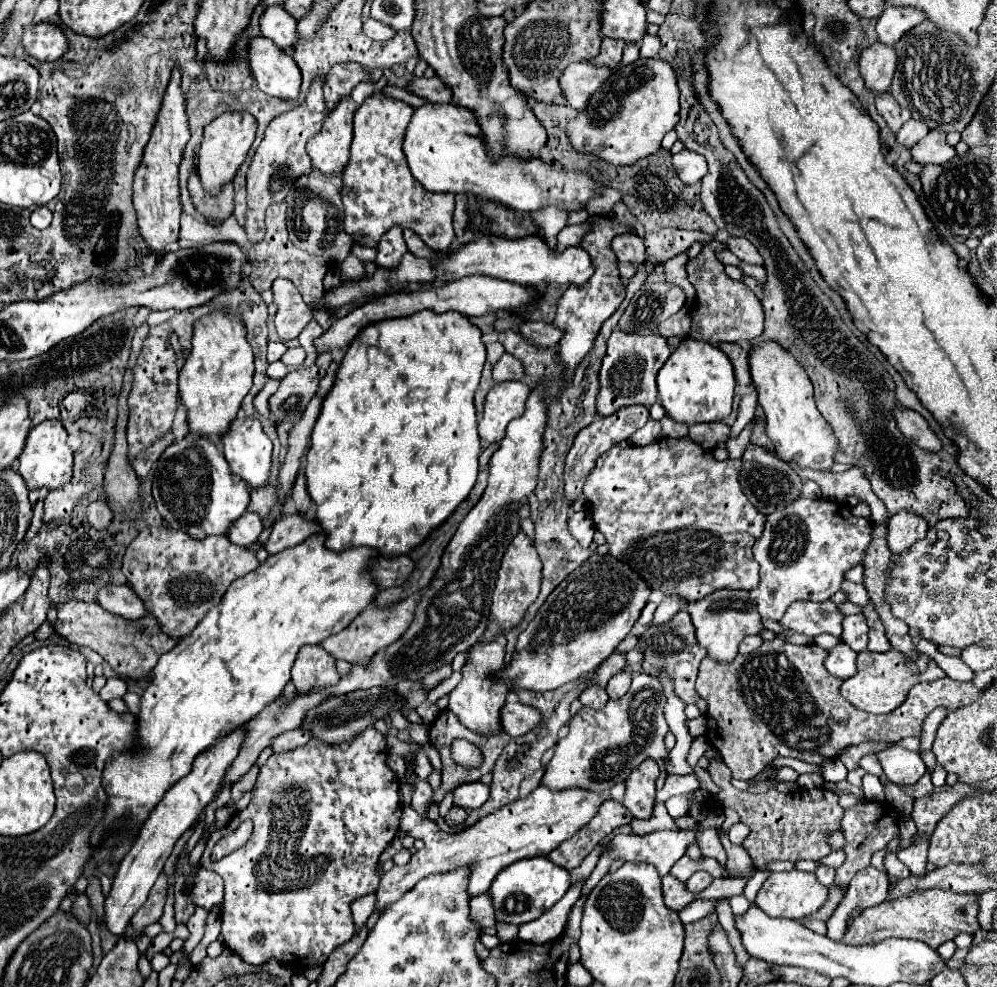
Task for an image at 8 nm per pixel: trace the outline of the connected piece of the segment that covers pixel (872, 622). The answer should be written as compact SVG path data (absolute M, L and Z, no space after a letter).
M867 603L861 613L865 615L867 625L869 625L869 645L867 645L867 649L869 649L869 651L889 651L891 645L889 645L889 641L887 641L887 637L885 637L883 623L881 623L877 611L873 609L873 605Z

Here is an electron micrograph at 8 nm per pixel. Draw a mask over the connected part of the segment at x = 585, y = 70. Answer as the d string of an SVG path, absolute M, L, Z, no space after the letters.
M587 61L581 63L571 63L565 73L559 77L561 93L565 99L565 105L581 111L585 109L589 97L603 85L603 81L611 75L613 71L607 67L593 67Z

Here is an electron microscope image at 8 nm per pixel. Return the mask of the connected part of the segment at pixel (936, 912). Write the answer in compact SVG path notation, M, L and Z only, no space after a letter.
M925 889L925 893L909 893L901 899L883 901L875 907L867 907L847 929L843 941L845 943L877 943L889 937L901 939L917 939L925 941L931 949L937 949L945 941L955 939L959 933L975 935L979 931L979 895L959 895L949 893L945 889Z

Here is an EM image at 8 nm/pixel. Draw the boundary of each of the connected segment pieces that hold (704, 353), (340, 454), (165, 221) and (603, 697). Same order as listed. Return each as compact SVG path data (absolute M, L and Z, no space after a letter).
M685 339L665 361L657 375L659 399L667 415L677 423L707 423L723 421L731 413L735 377L727 355L711 343Z
M419 311L409 317L387 319L375 325L365 327L359 337L349 345L341 367L337 371L337 379L333 389L323 401L319 419L315 423L311 435L311 449L307 453L305 465L305 479L307 479L307 493L315 501L315 521L321 525L325 533L325 547L333 551L343 551L349 547L369 547L377 549L381 557L393 559L399 555L407 555L419 543L423 543L433 529L445 523L449 515L467 499L469 491L477 479L477 459L481 453L479 435L477 435L477 413L473 405L473 395L481 379L481 369L485 363L485 345L481 341L481 331L461 313L433 313L433 311Z
M173 69L171 81L165 89L161 111L157 115L153 133L149 137L149 143L145 145L145 153L133 181L133 205L139 219L139 231L145 243L159 255L163 255L163 251L177 247L179 239L179 219L181 219L179 161L187 139L189 139L189 127L185 115L185 97L181 91L181 71Z
M591 685L591 687L587 687L581 695L579 695L579 701L583 703L583 705L587 705L587 707L593 707L593 709L601 709L605 703L607 703L607 693L605 693L605 689L603 687L599 687L599 685Z

